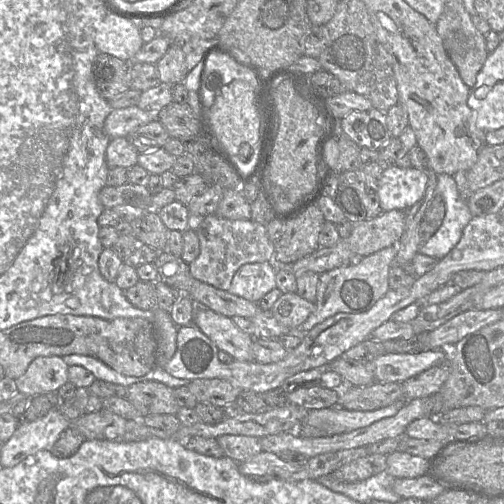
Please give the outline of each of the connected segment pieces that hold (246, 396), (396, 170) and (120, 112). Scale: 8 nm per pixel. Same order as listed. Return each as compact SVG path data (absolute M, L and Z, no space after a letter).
M289 385L286 388L277 388L263 393L243 390L235 402L242 408L244 413L260 414L290 405L287 393L293 389L295 388Z
M385 165L377 189L382 212L390 210L406 212L423 197L427 182L426 170Z
M132 105L112 109L104 122L104 131L109 138L127 137L138 127L158 120L158 112L151 112Z

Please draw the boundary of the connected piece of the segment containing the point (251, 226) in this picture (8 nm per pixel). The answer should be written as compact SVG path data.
M216 214L204 218L196 230L200 242L200 254L189 264L191 276L218 289L228 291L237 270L245 264L274 260L275 243L267 233L267 227L253 220L230 220Z

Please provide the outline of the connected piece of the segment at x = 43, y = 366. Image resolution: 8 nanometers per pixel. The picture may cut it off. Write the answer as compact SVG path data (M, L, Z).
M61 356L37 357L25 373L15 380L18 391L26 396L56 393L69 381L68 367Z

